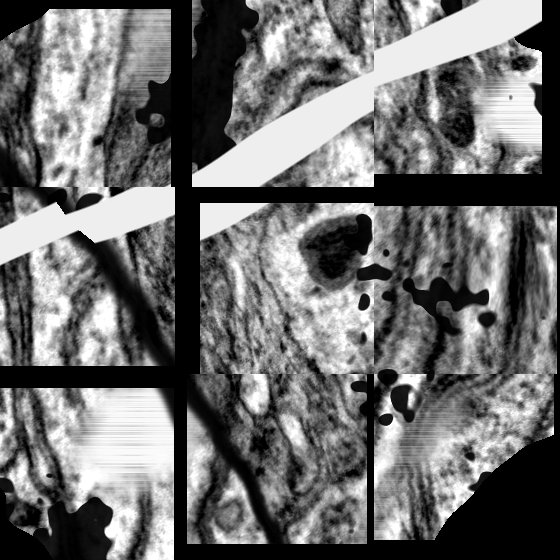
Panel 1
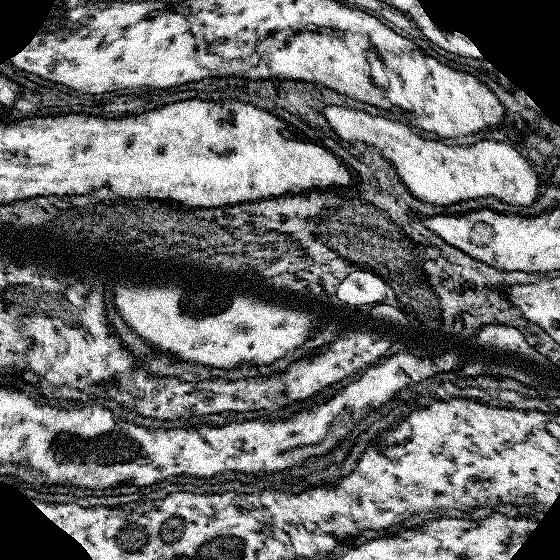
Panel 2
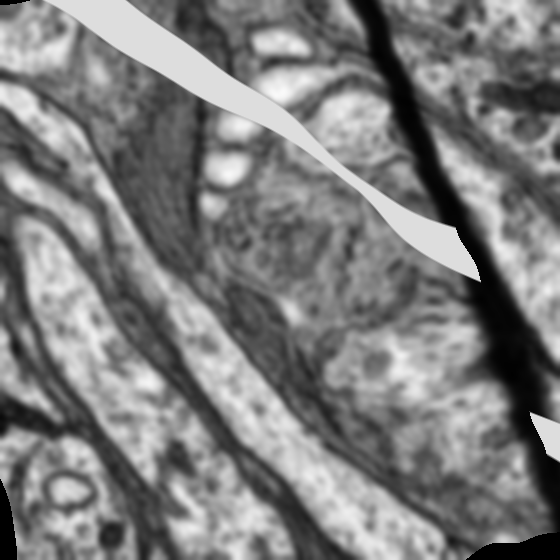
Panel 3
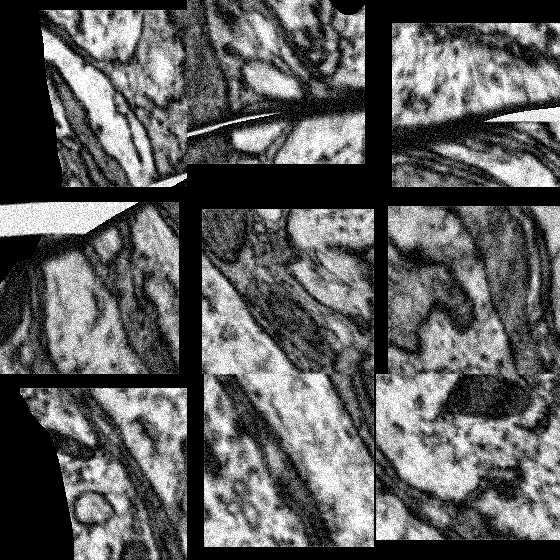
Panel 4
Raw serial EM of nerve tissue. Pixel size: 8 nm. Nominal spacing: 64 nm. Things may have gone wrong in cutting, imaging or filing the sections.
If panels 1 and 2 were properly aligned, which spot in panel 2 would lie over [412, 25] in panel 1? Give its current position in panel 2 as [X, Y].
[44, 416]

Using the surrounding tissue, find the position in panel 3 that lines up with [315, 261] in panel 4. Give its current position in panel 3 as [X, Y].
[290, 223]

